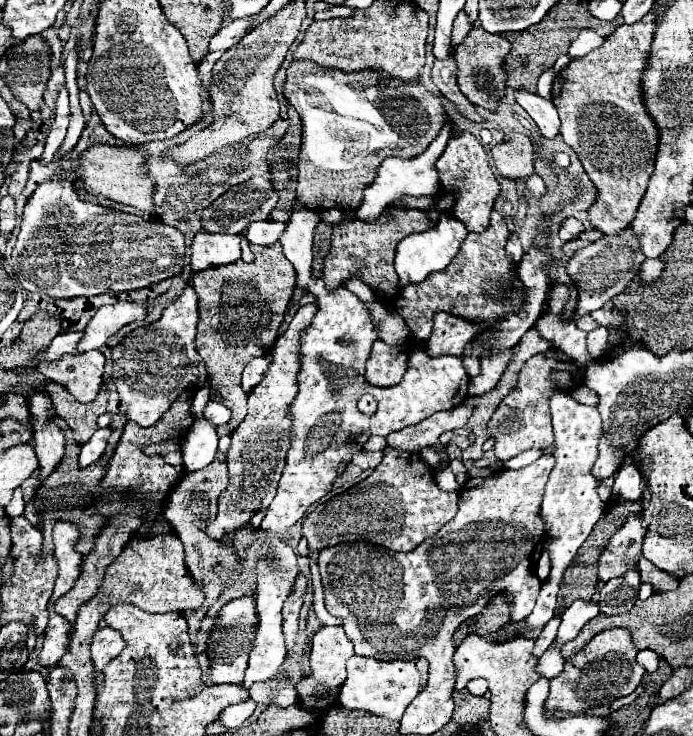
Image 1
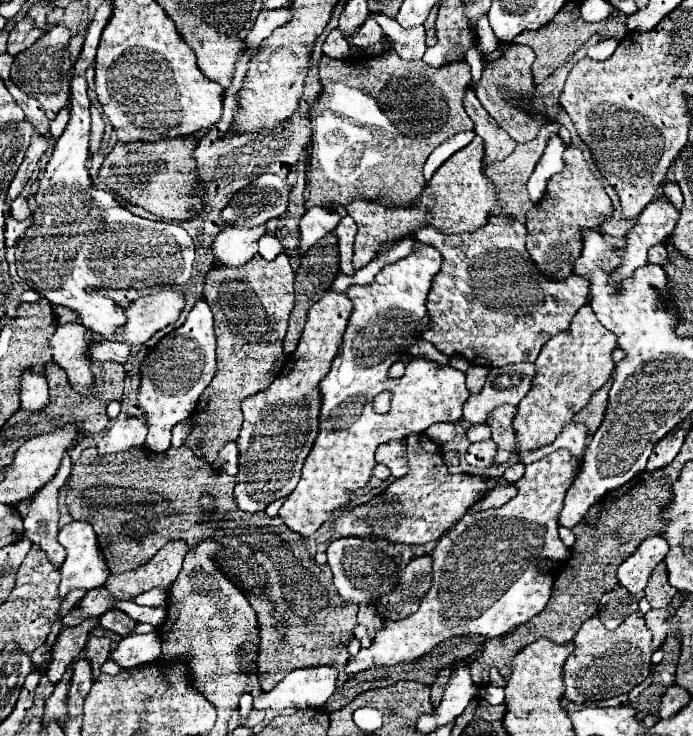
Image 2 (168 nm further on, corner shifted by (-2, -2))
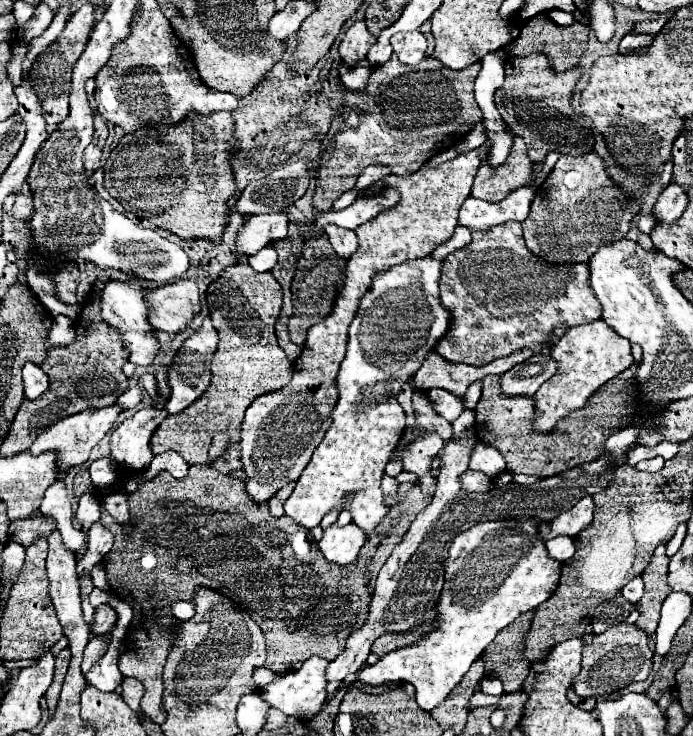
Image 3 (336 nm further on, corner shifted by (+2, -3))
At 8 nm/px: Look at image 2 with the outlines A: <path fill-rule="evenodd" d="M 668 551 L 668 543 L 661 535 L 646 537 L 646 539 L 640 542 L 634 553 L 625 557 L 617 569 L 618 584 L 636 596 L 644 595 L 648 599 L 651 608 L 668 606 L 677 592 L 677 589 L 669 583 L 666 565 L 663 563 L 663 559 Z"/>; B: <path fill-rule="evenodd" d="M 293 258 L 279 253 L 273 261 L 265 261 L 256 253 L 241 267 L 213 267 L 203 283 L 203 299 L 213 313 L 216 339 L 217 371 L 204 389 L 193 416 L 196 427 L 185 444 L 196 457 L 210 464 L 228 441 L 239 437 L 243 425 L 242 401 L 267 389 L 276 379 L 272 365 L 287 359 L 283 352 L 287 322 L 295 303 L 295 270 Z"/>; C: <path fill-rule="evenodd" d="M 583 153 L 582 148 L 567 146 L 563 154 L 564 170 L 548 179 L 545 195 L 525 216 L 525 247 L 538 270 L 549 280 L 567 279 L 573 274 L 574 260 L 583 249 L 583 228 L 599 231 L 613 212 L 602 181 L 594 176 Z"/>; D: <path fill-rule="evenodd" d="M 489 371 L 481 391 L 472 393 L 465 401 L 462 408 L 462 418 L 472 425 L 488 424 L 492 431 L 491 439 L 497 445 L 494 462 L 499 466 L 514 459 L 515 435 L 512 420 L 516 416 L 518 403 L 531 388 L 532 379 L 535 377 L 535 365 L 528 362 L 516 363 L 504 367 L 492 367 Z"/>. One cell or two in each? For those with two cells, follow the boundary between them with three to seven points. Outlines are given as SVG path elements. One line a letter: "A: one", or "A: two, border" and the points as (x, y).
A: two, border (662, 562), (651, 571), (643, 588), (643, 594)
B: one
C: one
D: two, border (516, 406), (506, 403), (496, 406), (486, 416), (486, 422)

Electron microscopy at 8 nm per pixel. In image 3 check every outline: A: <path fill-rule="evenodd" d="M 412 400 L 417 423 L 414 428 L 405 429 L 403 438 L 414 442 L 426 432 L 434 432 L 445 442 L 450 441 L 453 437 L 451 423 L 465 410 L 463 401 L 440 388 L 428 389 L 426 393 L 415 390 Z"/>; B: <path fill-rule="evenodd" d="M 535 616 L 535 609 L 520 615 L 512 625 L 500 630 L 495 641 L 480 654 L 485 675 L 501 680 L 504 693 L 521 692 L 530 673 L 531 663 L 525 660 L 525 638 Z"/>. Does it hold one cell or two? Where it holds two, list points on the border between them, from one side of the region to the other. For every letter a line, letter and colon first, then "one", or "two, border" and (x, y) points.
A: two, border (425, 393), (432, 408), (450, 423)
B: one

